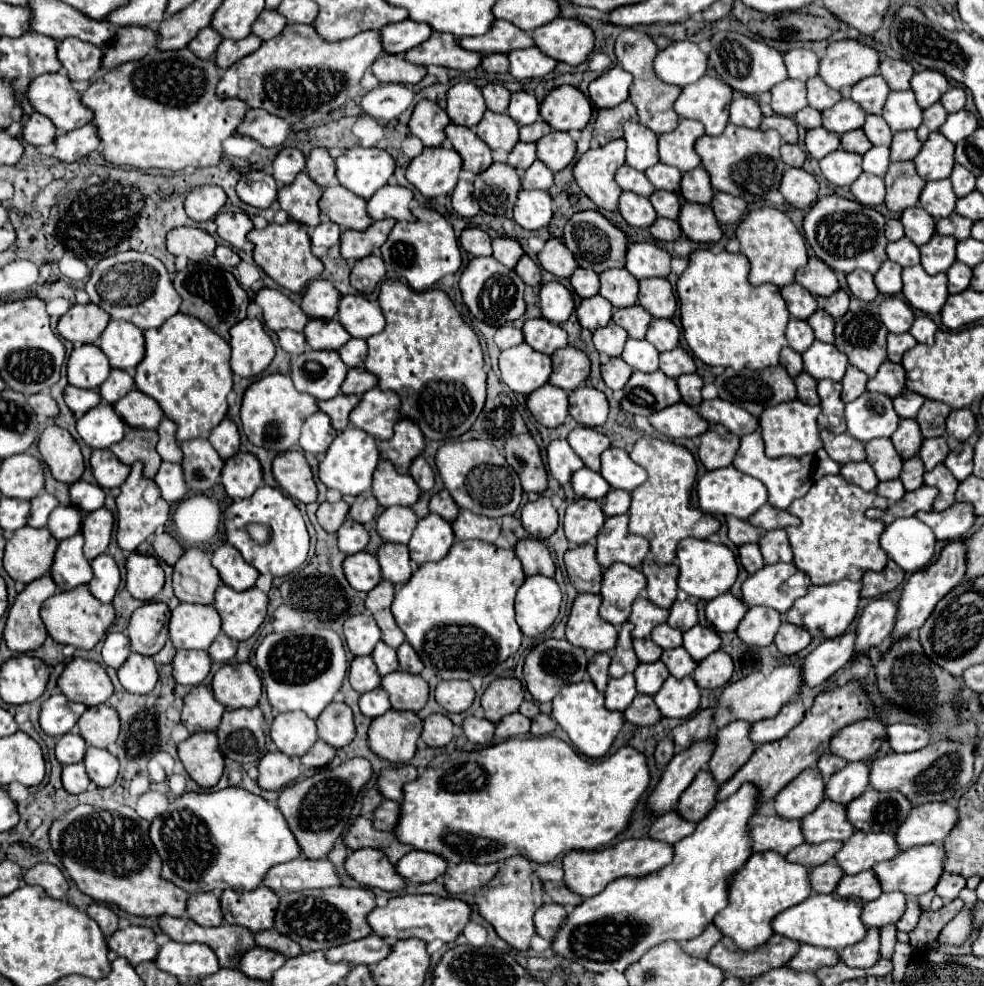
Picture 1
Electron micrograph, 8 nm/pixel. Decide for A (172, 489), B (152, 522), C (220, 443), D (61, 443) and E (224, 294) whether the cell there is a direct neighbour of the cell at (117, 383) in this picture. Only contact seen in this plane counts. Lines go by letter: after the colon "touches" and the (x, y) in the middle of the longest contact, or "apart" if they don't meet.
A: apart
B: apart
C: apart
D: apart
E: apart

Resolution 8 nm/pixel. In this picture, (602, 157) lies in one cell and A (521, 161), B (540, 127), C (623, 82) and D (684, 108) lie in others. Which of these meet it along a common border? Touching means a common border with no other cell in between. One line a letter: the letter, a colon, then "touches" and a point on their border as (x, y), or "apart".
A: apart
B: apart
C: apart
D: apart

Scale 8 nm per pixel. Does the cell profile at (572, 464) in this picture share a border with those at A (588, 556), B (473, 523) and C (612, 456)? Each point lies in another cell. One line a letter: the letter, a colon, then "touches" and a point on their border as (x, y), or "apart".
A: apart
B: apart
C: apart

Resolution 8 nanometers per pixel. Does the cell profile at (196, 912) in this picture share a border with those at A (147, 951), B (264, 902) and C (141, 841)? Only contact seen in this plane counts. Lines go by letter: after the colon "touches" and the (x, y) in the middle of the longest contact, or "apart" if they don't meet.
A: apart
B: touches (222, 910)
C: touches (186, 904)

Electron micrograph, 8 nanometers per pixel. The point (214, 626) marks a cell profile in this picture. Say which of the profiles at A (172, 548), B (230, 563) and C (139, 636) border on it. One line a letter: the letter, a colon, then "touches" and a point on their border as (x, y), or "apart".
A: apart
B: apart
C: touches (168, 624)

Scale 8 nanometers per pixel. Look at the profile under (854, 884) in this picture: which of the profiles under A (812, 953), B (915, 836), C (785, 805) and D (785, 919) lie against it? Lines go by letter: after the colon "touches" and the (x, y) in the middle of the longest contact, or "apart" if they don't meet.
A: apart
B: apart
C: apart
D: touches (850, 897)

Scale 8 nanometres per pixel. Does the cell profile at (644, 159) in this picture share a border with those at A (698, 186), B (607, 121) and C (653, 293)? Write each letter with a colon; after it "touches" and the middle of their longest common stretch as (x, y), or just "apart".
A: apart
B: touches (624, 123)
C: apart

